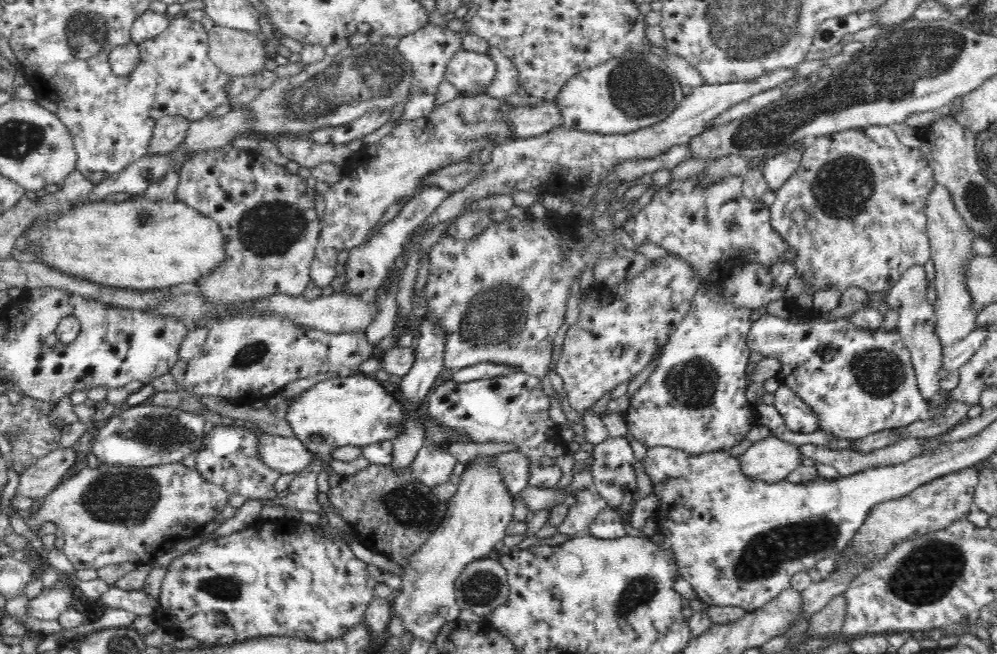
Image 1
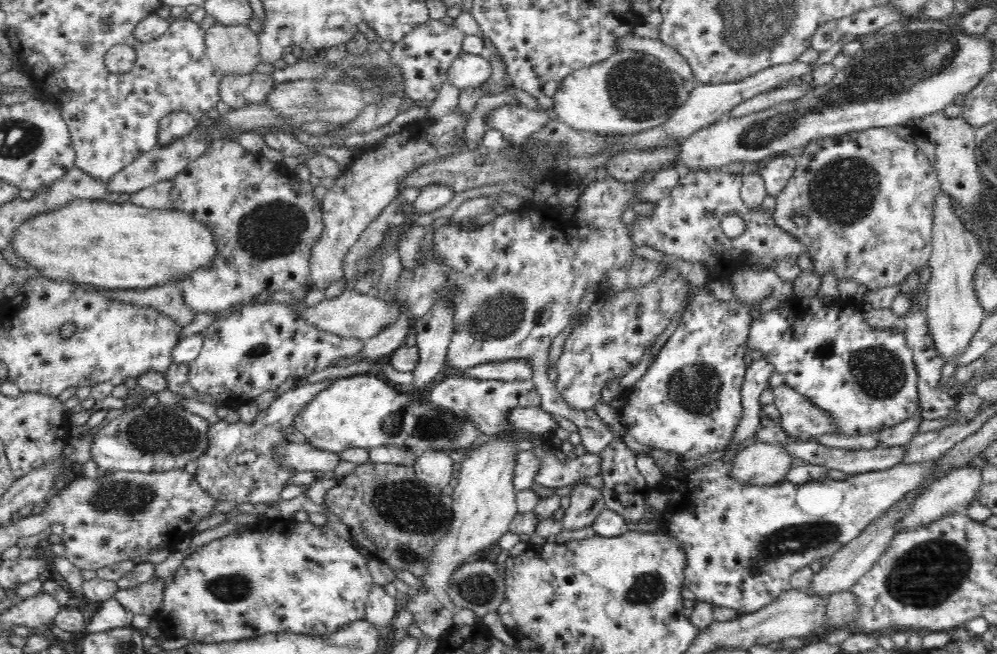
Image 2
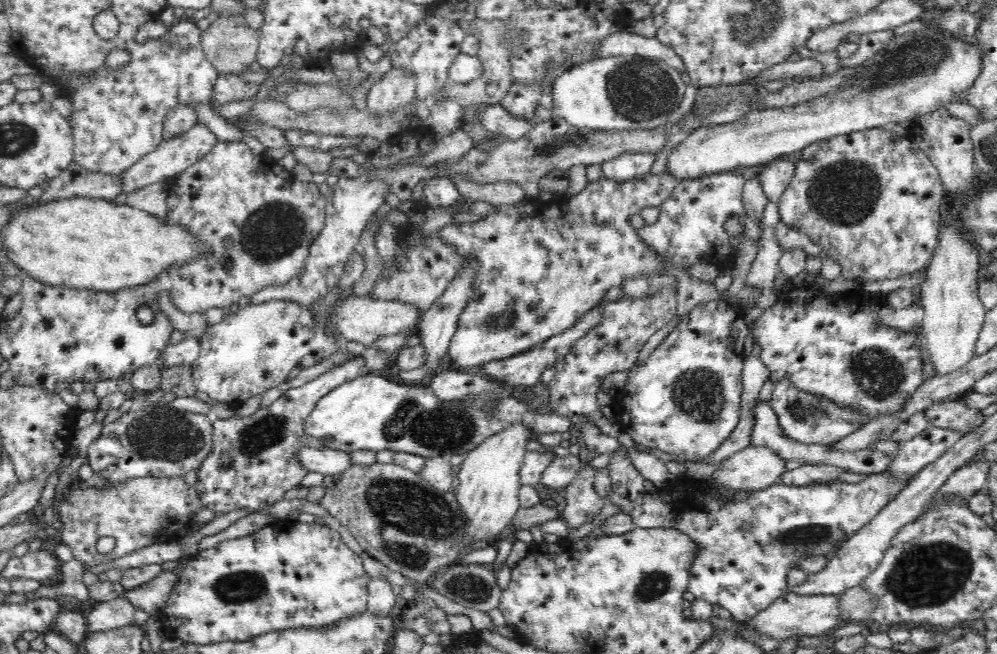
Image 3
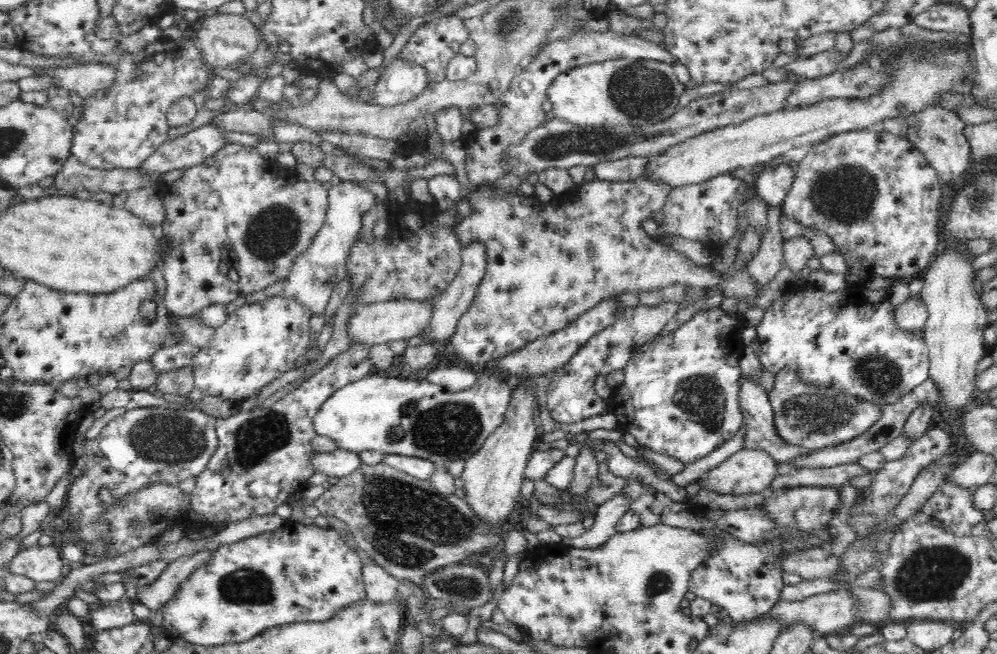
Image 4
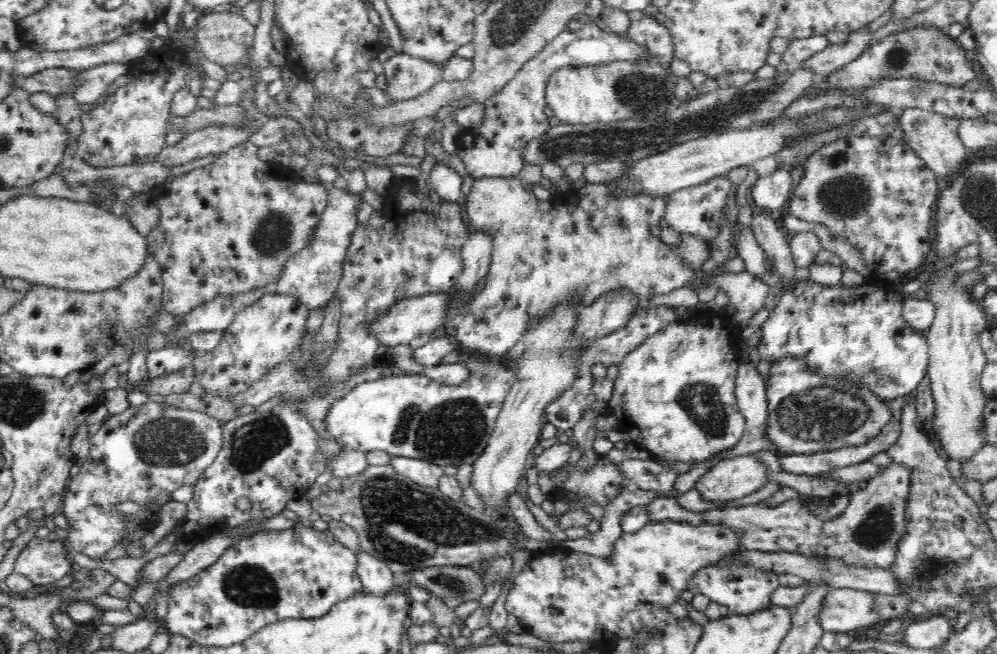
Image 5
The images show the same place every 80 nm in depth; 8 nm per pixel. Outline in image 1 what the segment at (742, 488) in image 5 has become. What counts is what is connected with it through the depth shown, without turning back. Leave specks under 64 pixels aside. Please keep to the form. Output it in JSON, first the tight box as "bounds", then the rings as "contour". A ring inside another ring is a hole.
{"bounds":[740,434,802,483],"contour":[[[771,434],[748,447],[740,456],[742,471],[751,478],[777,483],[802,464],[800,443],[790,443]]]}

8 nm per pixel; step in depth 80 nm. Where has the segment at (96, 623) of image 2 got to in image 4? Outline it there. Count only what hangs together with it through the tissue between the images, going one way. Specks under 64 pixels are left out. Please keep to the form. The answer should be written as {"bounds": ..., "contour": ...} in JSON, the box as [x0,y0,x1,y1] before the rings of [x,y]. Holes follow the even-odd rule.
{"bounds":[90,594,137,632],"contour":[[[125,594],[120,600],[103,603],[90,612],[90,624],[94,631],[102,632],[137,623],[132,610],[132,600]]]}

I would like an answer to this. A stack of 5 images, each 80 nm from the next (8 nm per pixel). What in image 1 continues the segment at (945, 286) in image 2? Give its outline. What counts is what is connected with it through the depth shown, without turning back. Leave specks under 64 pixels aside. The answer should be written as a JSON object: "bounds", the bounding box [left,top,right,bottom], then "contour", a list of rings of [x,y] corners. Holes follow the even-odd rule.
{"bounds":[926,183,976,348],"contour":[[[934,183],[926,197],[926,230],[931,244],[931,258],[935,266],[935,278],[932,283],[938,291],[938,300],[934,302],[936,311],[936,334],[944,348],[952,346],[976,328],[976,314],[970,308],[971,296],[967,293],[963,264],[974,254],[973,239],[976,236],[967,227],[961,214],[955,207],[948,187]]]}

